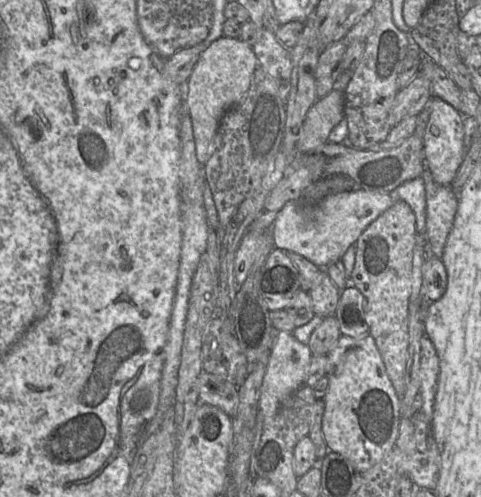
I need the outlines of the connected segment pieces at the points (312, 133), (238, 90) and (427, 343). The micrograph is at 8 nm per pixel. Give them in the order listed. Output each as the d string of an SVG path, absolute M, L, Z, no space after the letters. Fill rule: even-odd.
M332 90L324 97L316 99L299 132L299 152L310 152L328 142L332 129L345 118L344 100L344 92L338 90Z
M222 36L200 55L185 85L185 108L192 122L196 156L205 165L223 114L247 94L258 60L251 46L240 38Z
M424 335L421 339L420 394L423 399L422 411L428 420L432 420L433 416L438 376L439 358L436 349L428 336Z

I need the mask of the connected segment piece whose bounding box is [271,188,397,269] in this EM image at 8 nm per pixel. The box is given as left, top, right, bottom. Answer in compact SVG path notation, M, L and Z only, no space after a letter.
M356 188L329 194L317 204L305 204L301 200L290 201L278 212L271 228L275 248L300 254L319 268L325 269L331 263L340 260L347 249L352 244L356 244L368 225L390 208L396 200L393 193L379 193Z

